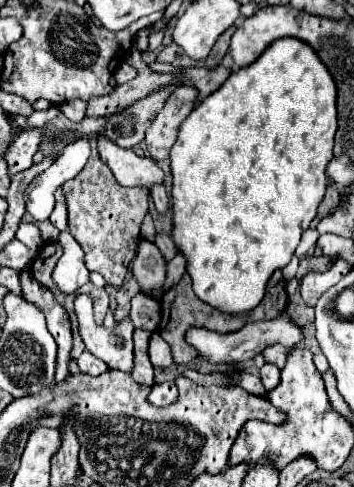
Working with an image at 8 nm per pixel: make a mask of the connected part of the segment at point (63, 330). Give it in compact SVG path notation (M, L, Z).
M44 289L42 295L44 301L44 313L46 313L46 321L48 321L48 329L54 335L56 343L58 343L58 359L56 359L56 383L66 381L66 377L70 377L68 371L68 363L70 363L70 351L72 351L72 329L70 329L70 321L68 321L68 313L64 311L64 307L60 307L60 303L54 301L52 291Z

